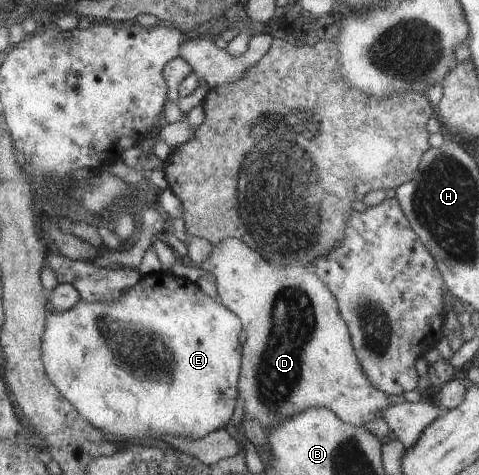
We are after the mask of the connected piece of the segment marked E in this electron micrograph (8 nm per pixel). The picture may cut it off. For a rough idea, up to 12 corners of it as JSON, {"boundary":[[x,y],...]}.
{"boundary":[[166,272],[46,312],[48,379],[97,430],[232,419],[236,314]]}

